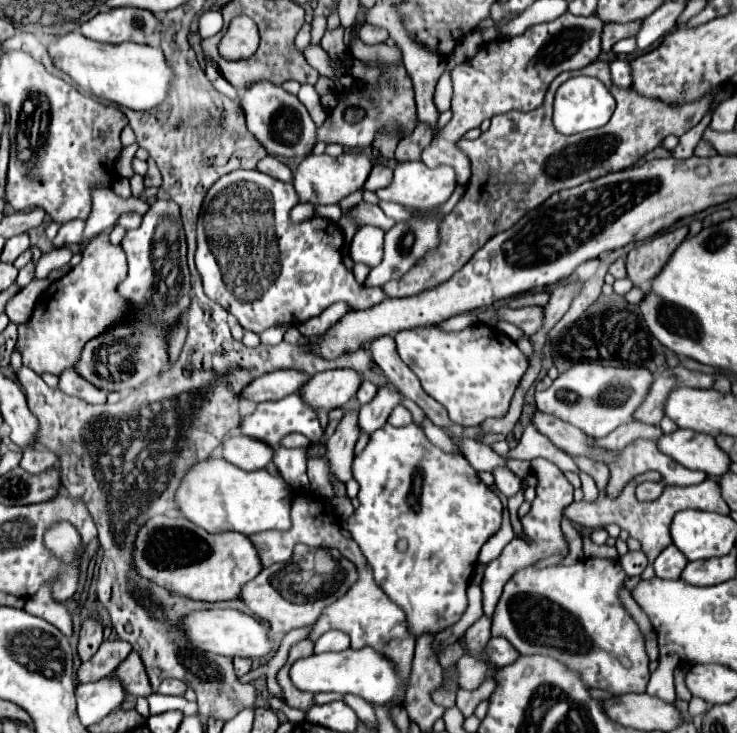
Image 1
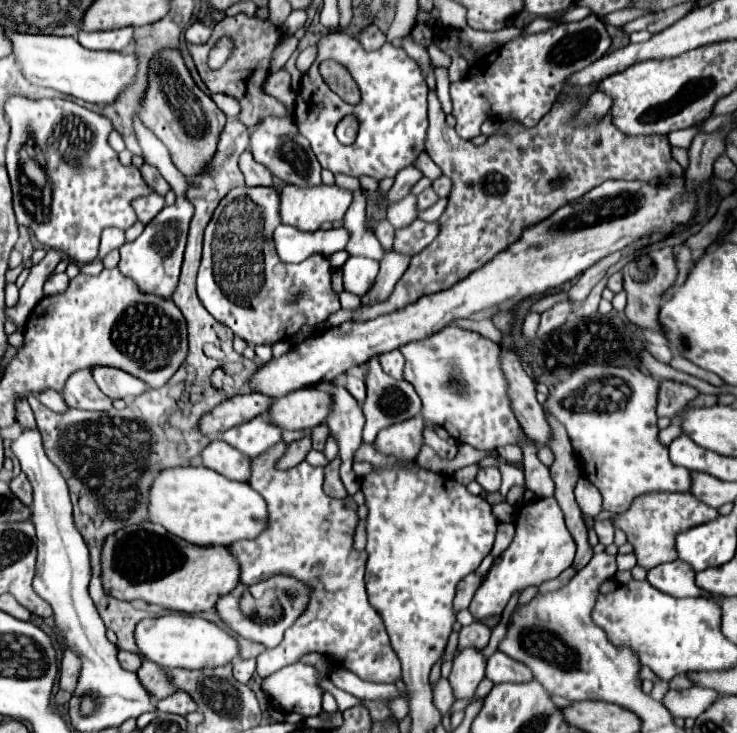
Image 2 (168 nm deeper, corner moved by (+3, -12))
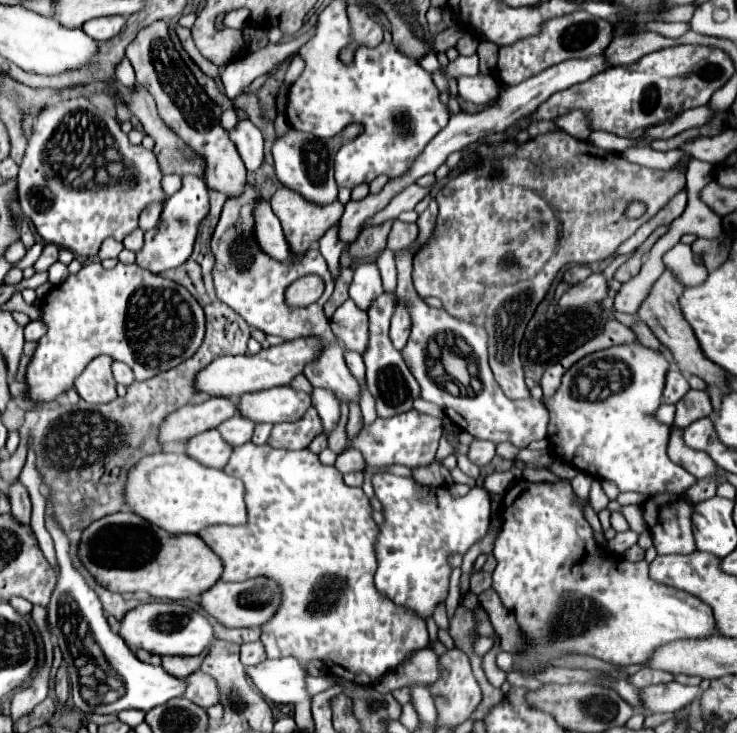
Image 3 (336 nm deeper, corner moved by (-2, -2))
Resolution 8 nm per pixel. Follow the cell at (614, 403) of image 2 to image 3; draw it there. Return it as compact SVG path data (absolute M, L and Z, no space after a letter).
M640 342L610 346L578 360L562 376L562 384L556 394L546 400L546 408L550 412L546 438L550 442L550 452L554 454L554 458L572 464L580 472L592 474L602 480L612 480L620 488L620 492L642 492L648 496L664 492L684 494L696 482L696 478L682 466L676 466L672 460L668 460L666 444L670 428L652 418L652 414L662 404L664 376L668 372L668 366L670 364L660 350L646 348Z

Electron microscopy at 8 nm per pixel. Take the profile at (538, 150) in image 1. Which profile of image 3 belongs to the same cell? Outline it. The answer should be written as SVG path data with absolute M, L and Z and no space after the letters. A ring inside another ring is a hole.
M550 132L550 134L542 134L538 138L532 138L530 142L522 144L516 148L514 156L506 156L506 158L484 158L478 166L460 172L452 178L448 178L448 182L438 190L438 206L440 206L440 214L438 214L438 222L436 222L436 236L434 240L414 258L414 272L412 272L412 280L414 280L414 288L420 296L436 296L442 300L444 310L458 320L464 322L472 322L482 326L488 332L488 358L490 358L490 368L494 372L496 382L500 384L502 392L516 400L516 398L528 398L528 388L524 384L524 370L522 370L522 362L520 362L520 354L518 354L518 344L524 336L524 328L528 324L528 320L532 318L536 306L544 300L550 284L554 282L558 270L564 264L592 264L596 260L604 260L608 256L612 256L616 252L616 248L620 246L620 242L624 242L628 236L632 236L644 222L648 222L658 210L662 210L680 190L684 190L686 186L686 170L652 170L652 168L644 168L638 164L630 164L624 158L620 158L614 152L606 152L596 148L590 142L580 142L576 138L572 138L566 132ZM632 200L642 200L648 204L648 210L642 218L630 220L624 216L622 210L626 210L628 202Z

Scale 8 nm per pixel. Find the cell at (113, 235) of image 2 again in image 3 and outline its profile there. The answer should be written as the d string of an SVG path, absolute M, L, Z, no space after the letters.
M108 238L108 240L102 242L102 248L100 248L98 256L100 256L100 260L104 260L104 258L118 258L118 254L120 254L122 250L124 250L122 242L118 242L118 240L114 240L114 238Z

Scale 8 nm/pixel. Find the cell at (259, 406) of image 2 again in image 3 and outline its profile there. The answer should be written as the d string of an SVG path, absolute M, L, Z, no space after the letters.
M210 398L200 404L186 404L164 418L158 428L158 442L166 446L170 442L188 440L204 430L216 428L224 418L236 414L236 400L230 398Z

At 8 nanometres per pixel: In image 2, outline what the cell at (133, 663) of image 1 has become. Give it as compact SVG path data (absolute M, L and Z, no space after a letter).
M151 660L141 662L141 668L137 670L137 676L139 676L139 682L143 684L143 688L147 688L149 696L153 696L155 700L167 698L171 692L175 692L175 688L171 688L163 670Z

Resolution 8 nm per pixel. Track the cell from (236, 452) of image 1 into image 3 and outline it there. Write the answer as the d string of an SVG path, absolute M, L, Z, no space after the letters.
M206 430L186 442L186 456L194 458L202 466L222 468L224 462L228 462L230 454L232 448L220 438L218 430Z

